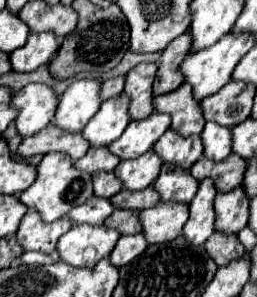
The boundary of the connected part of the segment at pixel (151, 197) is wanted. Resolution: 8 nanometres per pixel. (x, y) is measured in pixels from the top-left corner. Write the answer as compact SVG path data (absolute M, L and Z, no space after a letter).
M148 187L148 189L144 189L144 191L136 191L136 193L132 193L132 191L120 191L120 193L116 193L110 201L112 201L112 205L114 205L116 209L142 211L142 209L154 207L154 205L160 201L160 197L158 197L158 193L156 193L152 187Z

